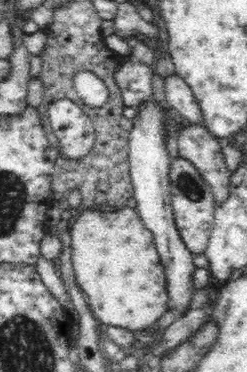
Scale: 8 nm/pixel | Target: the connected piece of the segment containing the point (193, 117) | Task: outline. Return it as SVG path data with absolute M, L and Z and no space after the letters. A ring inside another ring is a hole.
M171 75L164 79L165 98L169 106L176 111L178 118L184 123L202 125L201 108L193 98L193 91L182 77Z

